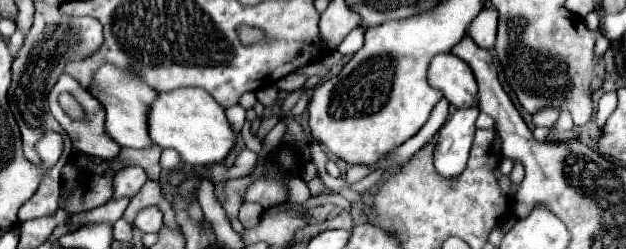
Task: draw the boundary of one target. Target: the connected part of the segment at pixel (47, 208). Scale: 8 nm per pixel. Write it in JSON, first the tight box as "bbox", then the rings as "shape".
{"bbox":[19,135,71,223],"shape":[[[63,135],[63,143],[65,143],[65,149],[63,149],[59,163],[43,177],[37,193],[19,209],[19,221],[21,223],[27,221],[27,219],[51,217],[51,215],[57,213],[57,209],[59,209],[59,187],[61,187],[59,171],[71,155],[71,139],[67,135]]]}

